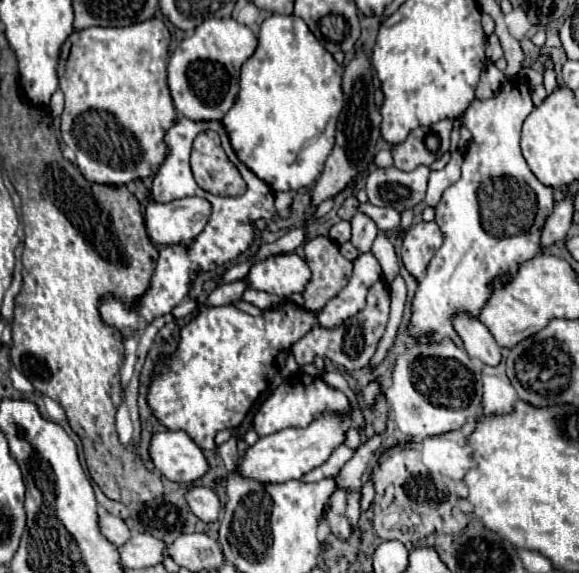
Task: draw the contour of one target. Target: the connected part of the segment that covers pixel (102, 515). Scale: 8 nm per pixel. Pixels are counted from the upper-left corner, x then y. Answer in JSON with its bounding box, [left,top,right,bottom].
[99,509,131,547]

